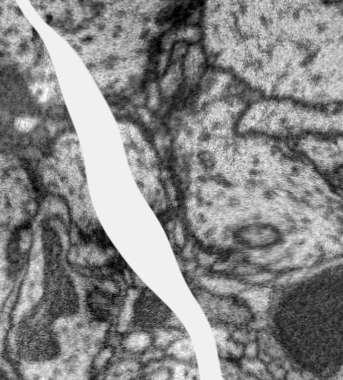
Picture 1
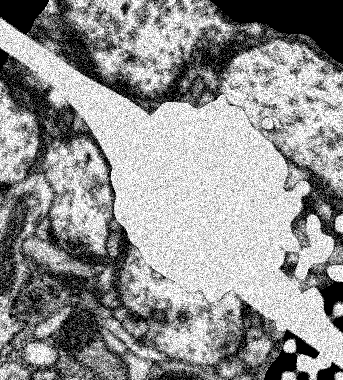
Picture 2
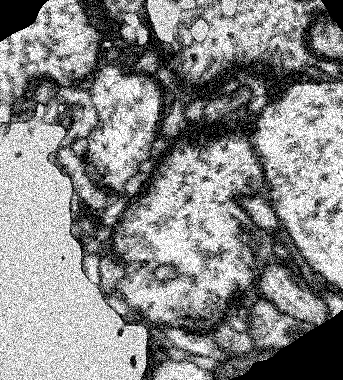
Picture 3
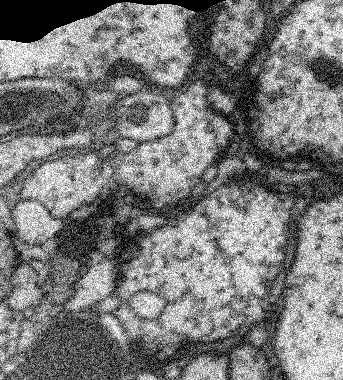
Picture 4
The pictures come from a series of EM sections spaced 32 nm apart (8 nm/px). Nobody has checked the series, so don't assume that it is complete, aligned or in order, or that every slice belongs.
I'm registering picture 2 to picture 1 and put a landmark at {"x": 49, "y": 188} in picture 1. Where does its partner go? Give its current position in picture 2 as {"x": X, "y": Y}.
{"x": 47, "y": 172}

